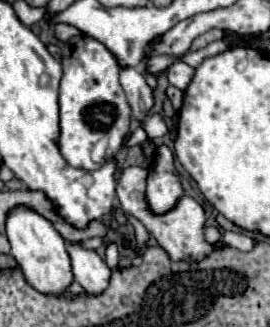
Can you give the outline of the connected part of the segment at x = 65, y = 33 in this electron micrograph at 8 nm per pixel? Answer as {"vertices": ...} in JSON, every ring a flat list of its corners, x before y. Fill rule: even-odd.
{"vertices":[[55,24,53,26,53,32,55,32,55,38,61,40,61,42,67,42,73,36,83,36,81,30,79,28,73,28,71,24]]}

